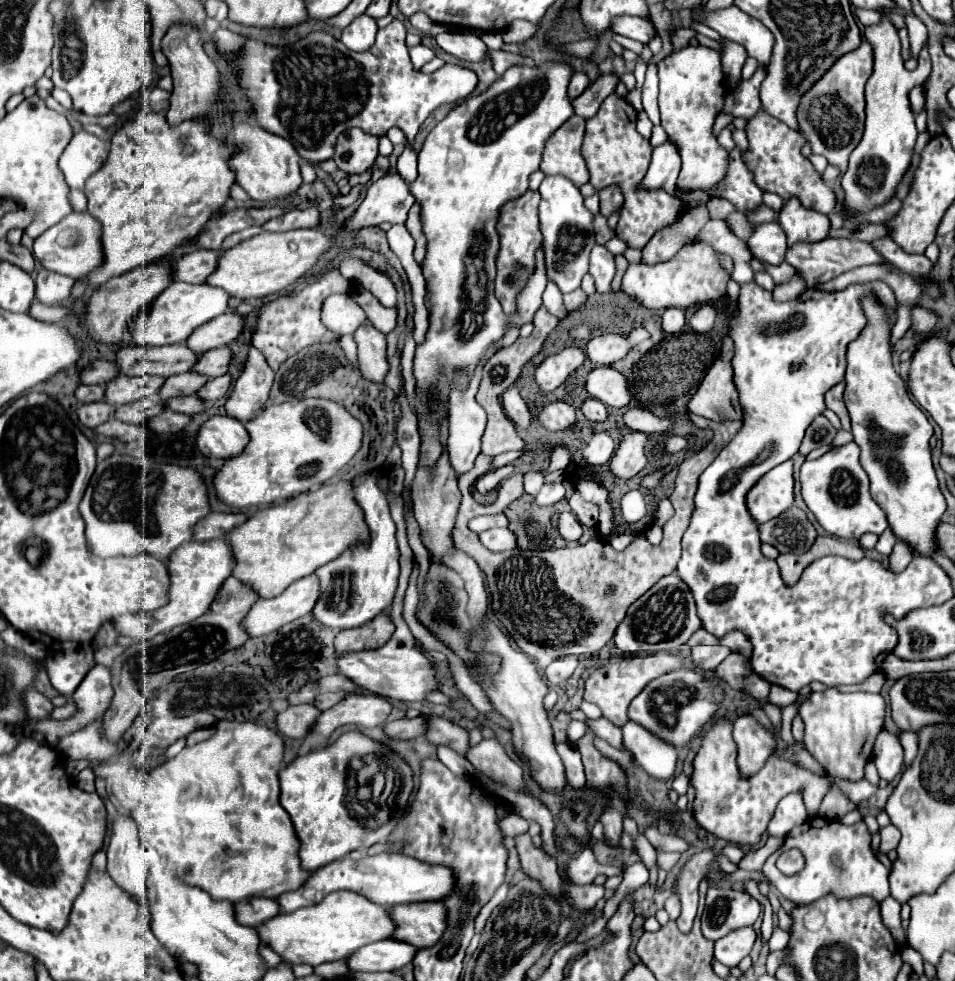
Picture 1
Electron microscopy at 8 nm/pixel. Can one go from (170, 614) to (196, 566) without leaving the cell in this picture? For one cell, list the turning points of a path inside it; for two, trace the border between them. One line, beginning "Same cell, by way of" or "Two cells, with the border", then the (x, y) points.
Same cell, by way of (180, 590)

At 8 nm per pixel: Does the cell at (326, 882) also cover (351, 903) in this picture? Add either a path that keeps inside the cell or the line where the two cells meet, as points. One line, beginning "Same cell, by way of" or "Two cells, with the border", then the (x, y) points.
Two cells, with the border (281, 913), (289, 914), (300, 908), (314, 906), (314, 904), (320, 903), (328, 894), (337, 891), (357, 892), (367, 896), (373, 903), (389, 907)

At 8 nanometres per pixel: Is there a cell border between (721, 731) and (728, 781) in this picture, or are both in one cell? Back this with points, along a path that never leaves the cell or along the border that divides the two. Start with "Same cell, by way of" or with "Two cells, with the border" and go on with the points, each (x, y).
Same cell, by way of (721, 757)

